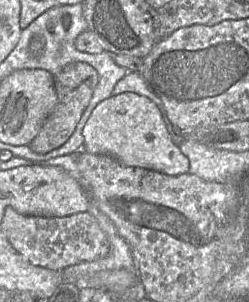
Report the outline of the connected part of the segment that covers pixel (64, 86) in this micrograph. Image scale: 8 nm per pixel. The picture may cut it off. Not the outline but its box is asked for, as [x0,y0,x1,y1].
[29,62,98,154]

